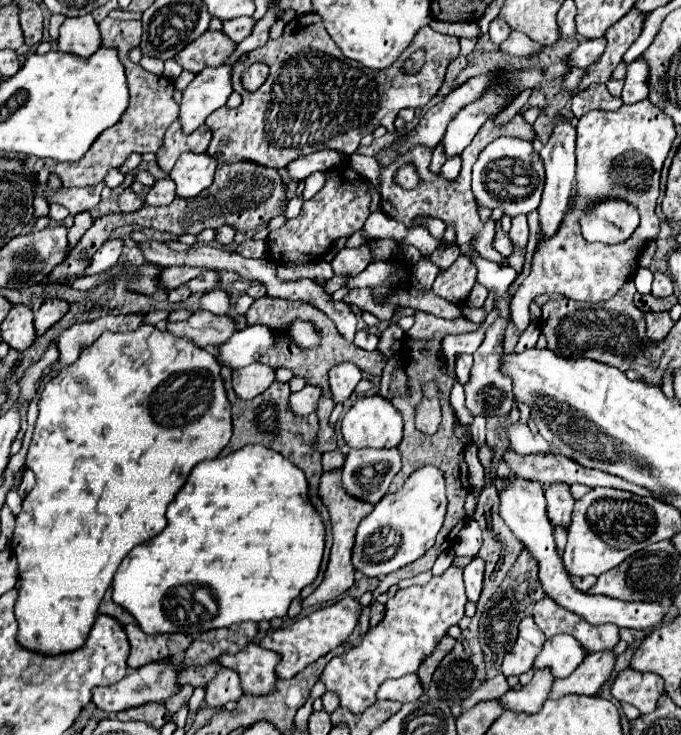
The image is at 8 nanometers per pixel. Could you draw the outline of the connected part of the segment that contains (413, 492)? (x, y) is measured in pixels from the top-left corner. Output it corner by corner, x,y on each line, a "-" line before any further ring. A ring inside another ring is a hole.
432,465
416,470
399,492
387,494
379,504
375,504
373,512
361,520
353,546
353,568
363,572
367,578
381,578
389,572
395,572
397,568
403,568
419,560
435,544
435,538
445,520
445,512
447,496
443,472
-
385,530
397,532
397,536
401,538
399,544
397,536

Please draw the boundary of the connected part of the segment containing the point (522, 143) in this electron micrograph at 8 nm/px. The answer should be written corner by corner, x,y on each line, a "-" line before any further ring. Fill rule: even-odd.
511,136
495,138
483,148
473,166
473,194
481,206
503,208
507,216
529,214
541,202
541,192
545,184
545,170
541,156
533,150
531,142

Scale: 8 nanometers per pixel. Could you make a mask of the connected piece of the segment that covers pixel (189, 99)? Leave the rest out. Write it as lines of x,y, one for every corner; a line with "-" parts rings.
225,64
217,68
205,68
205,72
199,72
183,90
179,104
179,122
183,134
195,132
213,110
225,106
229,94
233,92
229,72
231,66

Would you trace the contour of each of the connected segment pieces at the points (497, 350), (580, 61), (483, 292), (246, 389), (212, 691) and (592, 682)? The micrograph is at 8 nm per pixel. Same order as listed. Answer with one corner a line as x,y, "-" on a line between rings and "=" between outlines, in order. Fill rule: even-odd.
511,286
507,288
507,292
497,300
497,310
499,316
495,318
495,322
487,328
485,338
481,342
481,346
477,348
477,352
473,354
473,368
471,368
471,380
465,386
465,394
467,394
467,408
473,416
507,416
511,412
513,406
513,390
511,390
511,378
507,374
501,372
501,354
503,354
503,336
505,336
505,328
507,328
507,320
509,320
509,304
511,304
=
597,38
597,40
583,40
579,42
567,56
567,64
569,68
587,68
589,64
593,64
593,60
597,60
605,50
605,38
=
476,282
469,297
468,302
472,308
481,308
485,303
489,291
483,285
=
253,362
241,370
233,370
231,376
233,390
241,400
251,400
259,396
261,392
265,392
265,388
269,388
269,384
273,384
273,380
275,380
275,370
261,362
=
221,668
217,672
217,676
207,684
205,702
207,702
207,706
223,708
229,700
237,702
241,696
243,696
243,690
241,690
237,672
233,672
231,668
=
613,652
587,654
585,660
579,664
579,668
571,676
561,678
561,680
557,678
553,682
553,688
549,692
549,700
557,700
567,694
595,696
597,690
609,680
613,664
615,664

